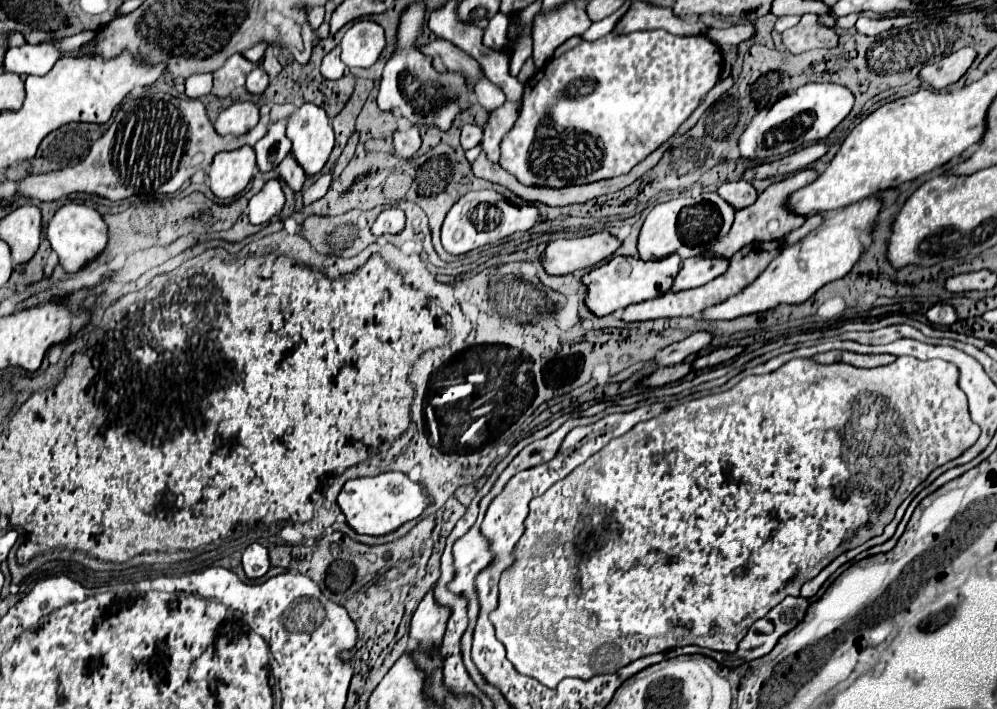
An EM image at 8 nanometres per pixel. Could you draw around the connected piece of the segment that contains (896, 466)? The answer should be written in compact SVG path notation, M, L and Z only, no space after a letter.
M900 356L892 364L876 368L856 368L842 362L824 366L812 358L794 358L774 372L742 378L728 392L678 404L652 420L638 422L624 436L612 438L570 476L530 502L530 514L524 522L526 530L512 552L512 566L500 578L498 606L490 612L496 638L504 644L506 658L520 674L536 678L548 688L556 688L568 676L590 680L596 674L612 674L642 656L686 644L734 652L748 628L768 614L770 608L786 596L798 596L802 584L818 576L842 552L882 534L904 498L936 466L970 448L978 436L980 428L972 422L966 396L958 386L958 368L944 360L918 360L912 356Z

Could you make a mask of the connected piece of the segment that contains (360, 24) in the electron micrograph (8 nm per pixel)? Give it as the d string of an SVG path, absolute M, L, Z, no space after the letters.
M356 20L342 38L342 62L348 68L370 68L382 48L384 48L384 30L372 20Z

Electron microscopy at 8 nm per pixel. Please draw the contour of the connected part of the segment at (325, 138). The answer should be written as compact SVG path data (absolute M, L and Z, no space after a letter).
M304 102L288 120L286 120L286 136L292 142L292 152L298 164L304 168L306 174L318 174L326 164L332 148L334 148L334 130L330 126L330 118L326 116L324 108L312 102Z

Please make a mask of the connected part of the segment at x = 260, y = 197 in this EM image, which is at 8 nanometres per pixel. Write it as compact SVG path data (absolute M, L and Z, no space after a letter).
M272 178L266 182L266 186L250 200L248 204L248 218L252 224L266 224L276 214L282 212L286 204L286 196L282 192L280 180Z

